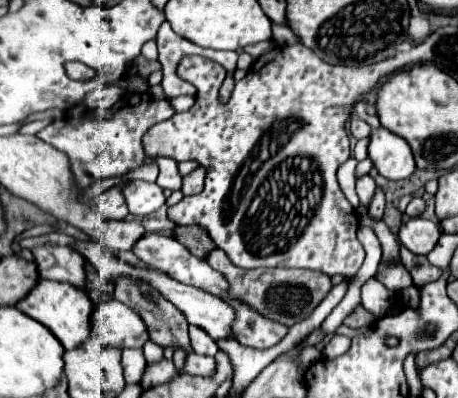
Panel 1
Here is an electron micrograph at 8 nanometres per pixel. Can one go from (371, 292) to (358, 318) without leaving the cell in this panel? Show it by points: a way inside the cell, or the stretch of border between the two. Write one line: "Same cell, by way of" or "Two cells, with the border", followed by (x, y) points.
Two cells, with the border (361, 304), (363, 305), (363, 308), (366, 308), (368, 309), (368, 311), (370, 311), (370, 313), (373, 313), (378, 321)

